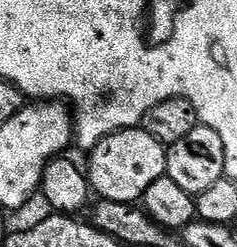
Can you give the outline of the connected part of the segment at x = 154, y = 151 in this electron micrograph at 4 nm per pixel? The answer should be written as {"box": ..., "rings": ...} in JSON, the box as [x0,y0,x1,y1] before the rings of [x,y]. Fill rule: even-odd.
{"box":[88,127,167,203],"rings":[[[145,127],[122,129],[104,138],[96,147],[89,150],[90,169],[88,180],[90,188],[101,200],[128,203],[141,202],[144,191],[166,175],[167,146],[161,145]]]}

